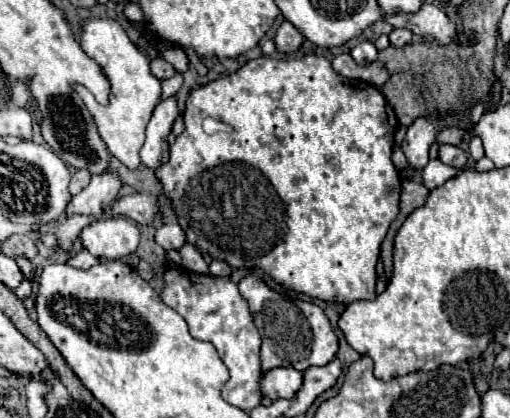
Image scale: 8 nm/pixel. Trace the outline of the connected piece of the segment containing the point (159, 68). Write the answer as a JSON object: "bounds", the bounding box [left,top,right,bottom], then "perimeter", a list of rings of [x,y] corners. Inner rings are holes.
{"bounds":[151,56,175,80],"perimeter":[[[157,56],[157,58],[151,60],[151,72],[153,72],[159,80],[165,80],[165,78],[169,78],[169,76],[175,74],[175,68],[173,68],[165,58]]]}

